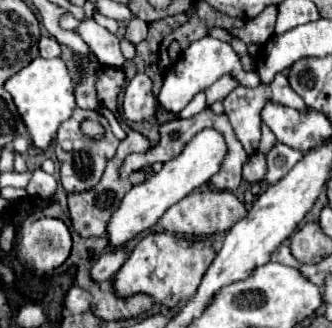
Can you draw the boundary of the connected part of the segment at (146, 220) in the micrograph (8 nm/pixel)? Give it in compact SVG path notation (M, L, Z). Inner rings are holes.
M206 128L202 132L198 132L186 146L184 150L174 156L170 162L166 162L162 166L160 172L152 174L146 182L134 186L122 200L120 208L112 214L110 224L108 224L108 238L110 238L110 246L124 246L128 240L132 240L136 234L152 228L158 218L176 202L180 202L184 196L188 196L190 192L194 192L196 188L204 186L206 182L210 182L210 178L214 174L218 174L218 170L222 168L222 162L228 154L228 146L224 136L214 130L214 128Z

